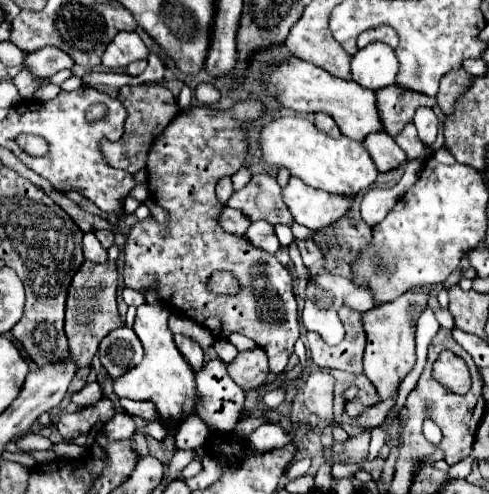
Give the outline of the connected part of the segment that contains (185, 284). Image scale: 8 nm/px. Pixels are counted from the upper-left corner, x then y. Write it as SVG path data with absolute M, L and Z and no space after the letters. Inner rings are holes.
M243 101L237 103L229 111L217 111L209 107L191 107L183 113L179 113L171 125L155 139L151 151L149 151L149 193L157 205L167 209L171 213L169 225L159 225L151 217L139 221L129 233L127 233L127 245L125 245L125 287L145 291L155 281L159 283L159 293L163 301L173 307L183 317L193 319L195 323L207 327L217 339L227 339L231 331L243 333L245 337L253 339L259 347L265 349L269 357L271 373L283 373L289 355L293 353L293 345L299 339L299 321L297 321L297 303L293 295L293 275L283 267L273 255L263 253L255 249L245 237L229 235L217 225L217 217L221 213L221 203L215 197L215 183L225 177L233 175L241 169L241 163L247 155L247 143L245 133L241 133L241 125L247 119L255 119L261 115L261 105L255 101ZM213 271L231 271L239 283L241 291L233 297L229 295L215 295L207 291L207 281Z

